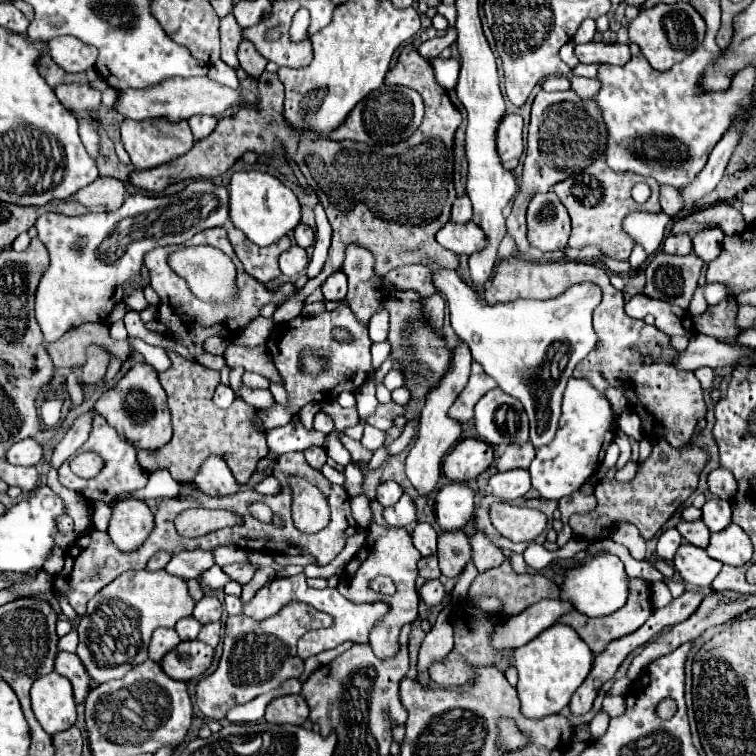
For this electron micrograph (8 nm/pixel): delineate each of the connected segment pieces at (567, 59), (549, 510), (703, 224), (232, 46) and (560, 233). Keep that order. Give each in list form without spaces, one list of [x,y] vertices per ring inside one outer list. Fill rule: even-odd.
[[[568,41],[568,43],[560,49],[560,57],[562,57],[562,61],[564,61],[568,67],[576,67],[576,65],[578,65],[578,59],[576,59],[576,55],[574,55],[574,47],[576,47],[576,43],[574,43],[574,41]]]
[[[538,497],[538,499],[532,499],[530,507],[536,507],[536,509],[540,509],[542,513],[546,513],[546,517],[552,517],[554,509],[558,507],[558,501],[550,501],[550,499],[542,499],[542,497]]]
[[[716,203],[712,207],[706,207],[702,211],[688,215],[684,219],[678,219],[672,227],[672,233],[674,235],[678,235],[678,233],[696,235],[710,227],[720,227],[726,235],[736,235],[736,233],[742,233],[748,225],[738,209],[734,209],[728,203]]]
[[[228,15],[228,17],[220,19],[220,37],[222,37],[222,61],[236,69],[238,67],[236,49],[242,41],[242,29],[236,23],[234,15]]]
[[[554,191],[532,197],[526,213],[528,243],[540,251],[564,249],[570,237],[570,217]]]

